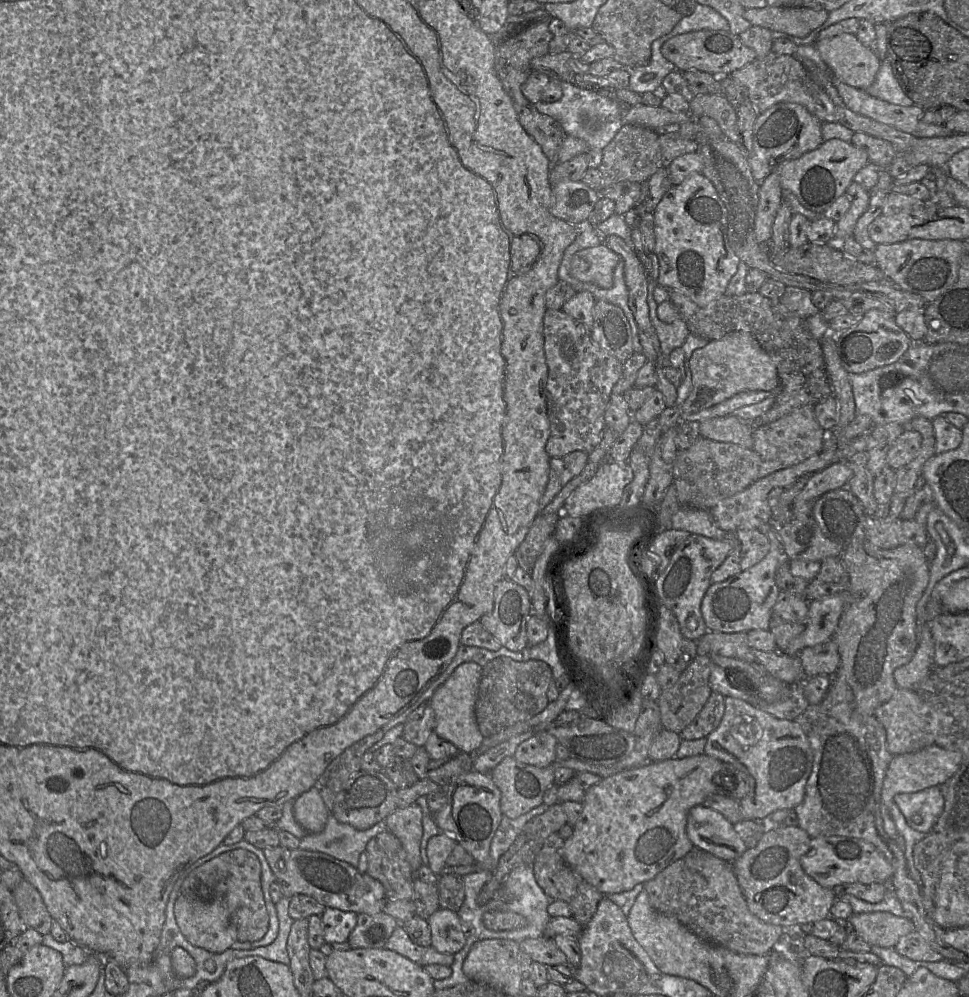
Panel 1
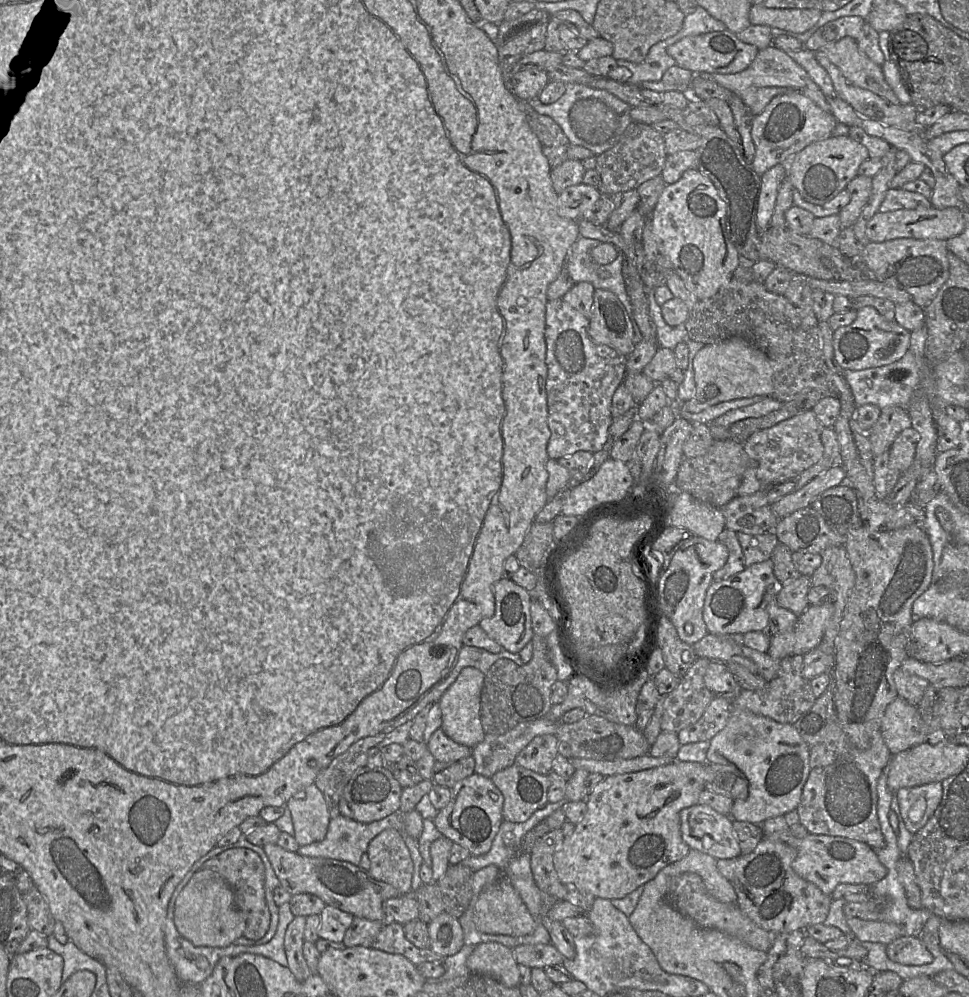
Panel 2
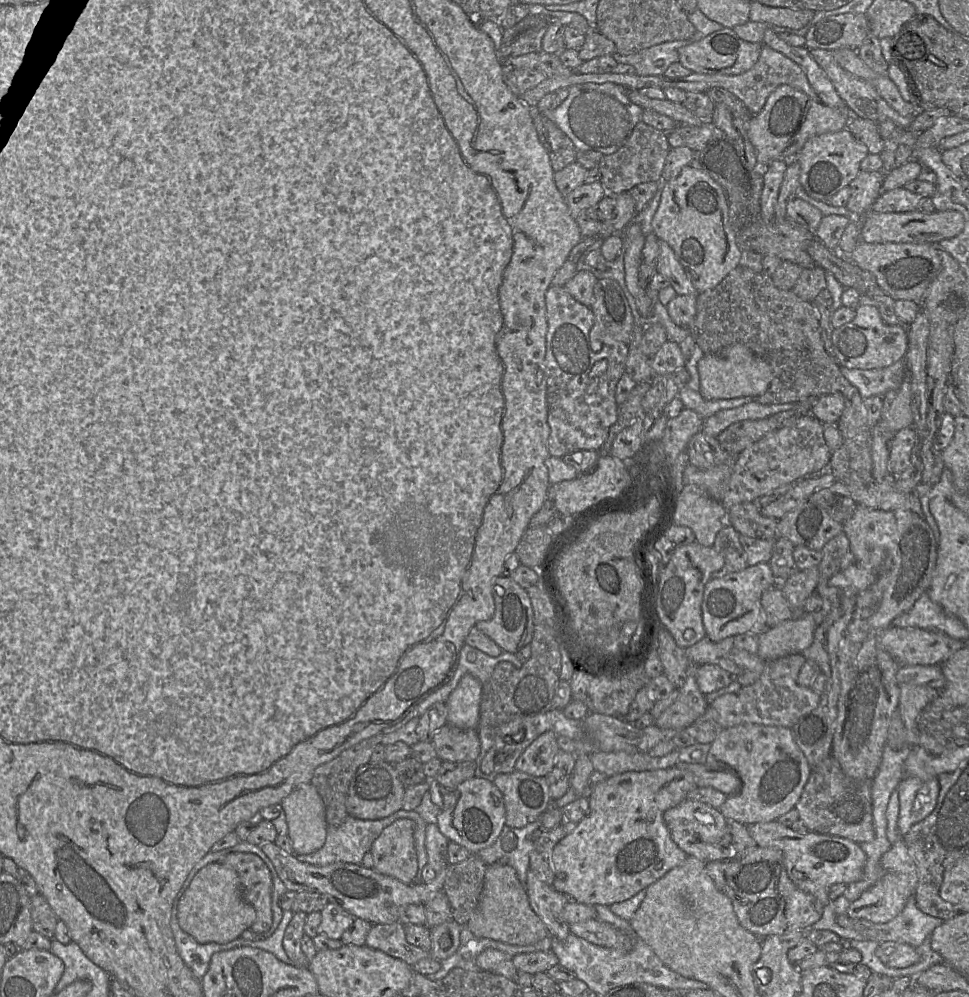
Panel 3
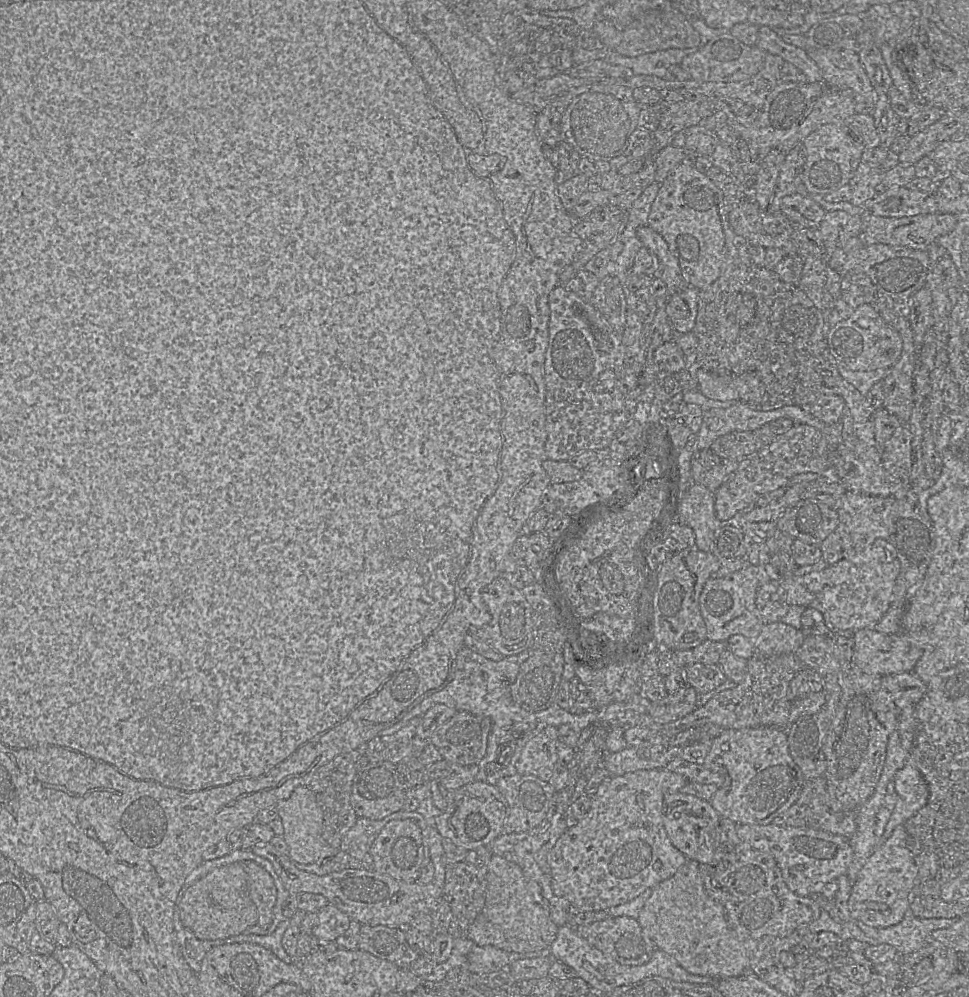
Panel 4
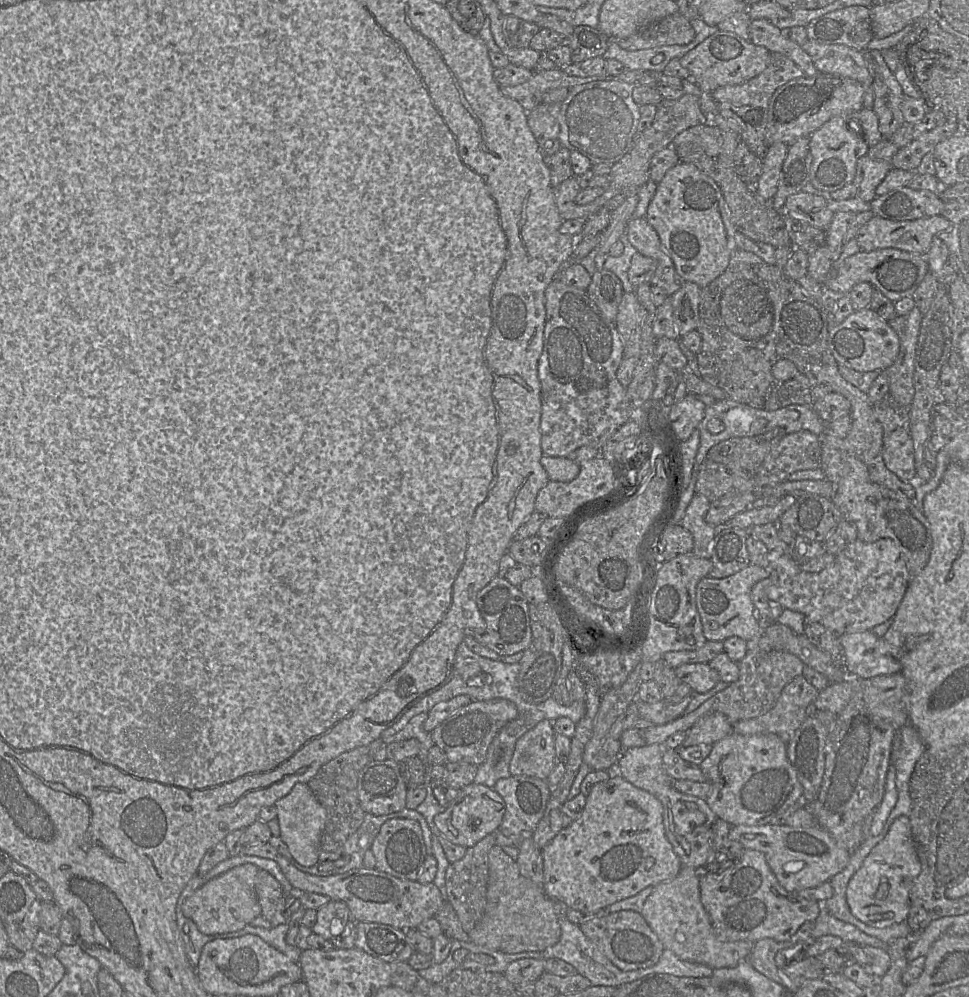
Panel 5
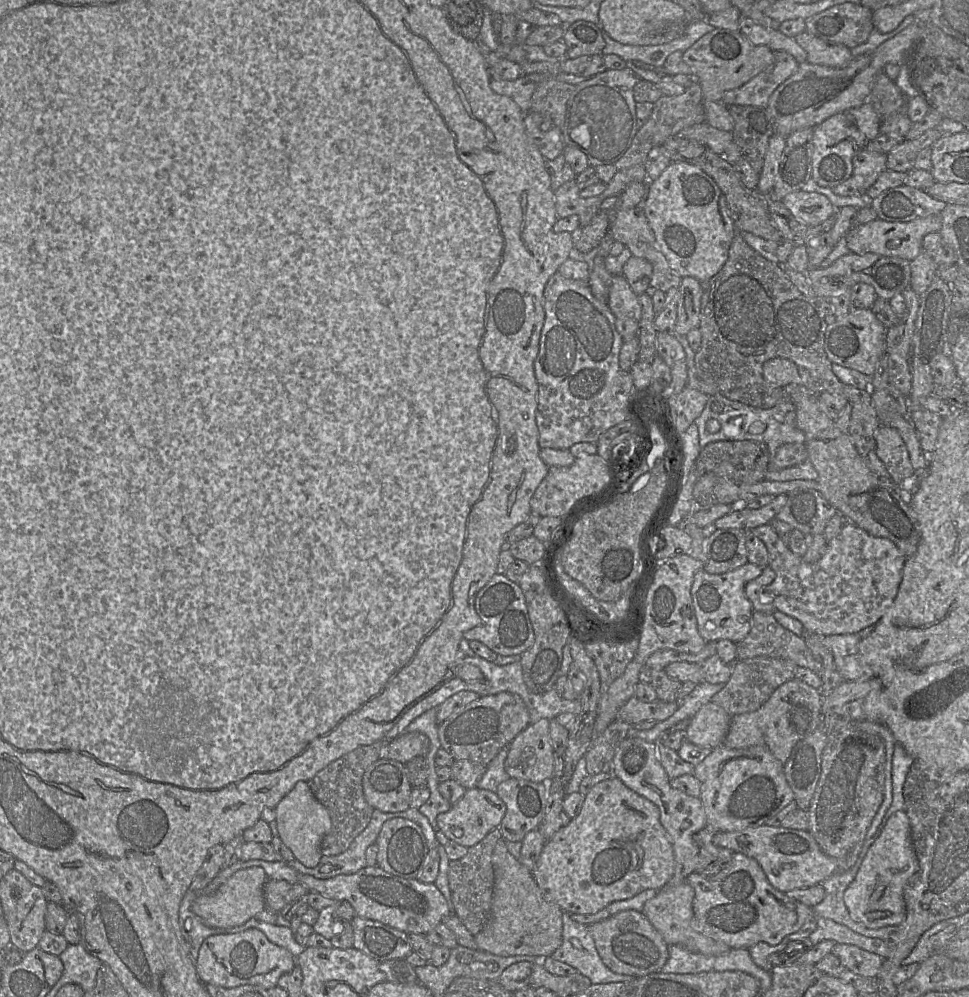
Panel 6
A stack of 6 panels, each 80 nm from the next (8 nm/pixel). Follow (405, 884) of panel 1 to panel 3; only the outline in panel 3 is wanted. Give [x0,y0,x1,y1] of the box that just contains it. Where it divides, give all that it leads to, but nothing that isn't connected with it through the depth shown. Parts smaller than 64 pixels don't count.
[370,818,418,884]

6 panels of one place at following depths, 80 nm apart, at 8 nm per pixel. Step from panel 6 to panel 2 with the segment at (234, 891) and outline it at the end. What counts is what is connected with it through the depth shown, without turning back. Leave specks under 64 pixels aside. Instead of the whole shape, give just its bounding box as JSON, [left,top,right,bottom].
[174,869,245,947]

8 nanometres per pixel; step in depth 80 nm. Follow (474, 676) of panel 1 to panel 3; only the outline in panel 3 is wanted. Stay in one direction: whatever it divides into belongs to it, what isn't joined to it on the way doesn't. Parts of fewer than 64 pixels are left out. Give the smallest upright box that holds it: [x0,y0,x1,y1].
[445,674,482,729]

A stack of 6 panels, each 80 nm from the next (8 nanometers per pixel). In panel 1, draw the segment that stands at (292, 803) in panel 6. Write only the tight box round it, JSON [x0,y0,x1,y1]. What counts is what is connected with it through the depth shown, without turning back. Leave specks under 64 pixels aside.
[293,786,330,834]

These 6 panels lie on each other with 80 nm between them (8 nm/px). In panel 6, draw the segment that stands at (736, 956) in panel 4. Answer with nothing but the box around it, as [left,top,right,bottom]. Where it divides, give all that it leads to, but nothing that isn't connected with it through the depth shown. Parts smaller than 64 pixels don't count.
[642,882,731,957]

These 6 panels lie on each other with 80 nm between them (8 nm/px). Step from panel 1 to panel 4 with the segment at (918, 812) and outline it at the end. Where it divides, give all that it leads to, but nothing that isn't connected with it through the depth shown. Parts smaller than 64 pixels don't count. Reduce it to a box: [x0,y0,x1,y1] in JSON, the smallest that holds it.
[880,751,929,846]

